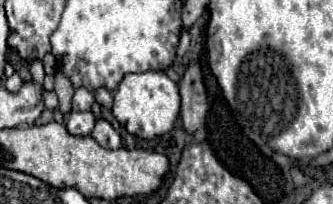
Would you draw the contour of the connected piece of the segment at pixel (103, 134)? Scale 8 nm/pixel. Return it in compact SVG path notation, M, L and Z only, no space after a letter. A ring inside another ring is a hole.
M98 119L96 127L92 131L92 137L106 149L118 149L122 145L122 139L118 135L118 131L106 121L106 119Z

